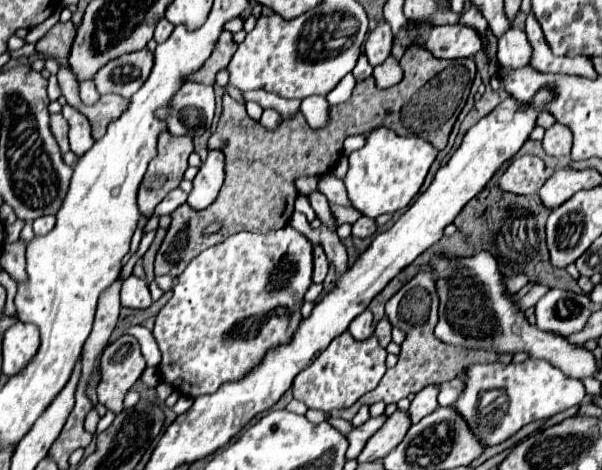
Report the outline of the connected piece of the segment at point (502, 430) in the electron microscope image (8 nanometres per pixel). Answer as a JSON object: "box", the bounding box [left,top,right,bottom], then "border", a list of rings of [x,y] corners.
{"box":[453,360,585,446],"border":[[[525,360],[521,364],[473,364],[465,370],[465,388],[453,410],[467,422],[483,446],[495,446],[517,434],[525,424],[551,418],[585,398],[579,380],[565,376],[547,360]]]}

